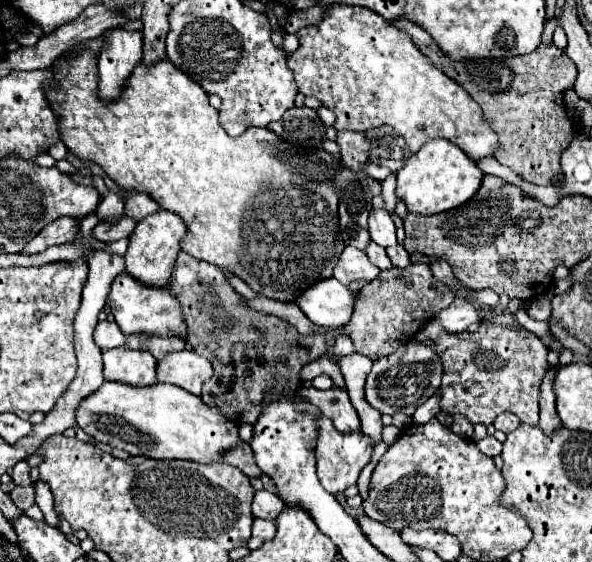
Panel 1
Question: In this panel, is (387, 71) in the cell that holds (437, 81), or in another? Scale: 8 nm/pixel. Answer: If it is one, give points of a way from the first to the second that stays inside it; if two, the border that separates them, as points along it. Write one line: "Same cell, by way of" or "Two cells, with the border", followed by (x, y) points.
Same cell, by way of (420, 79)

